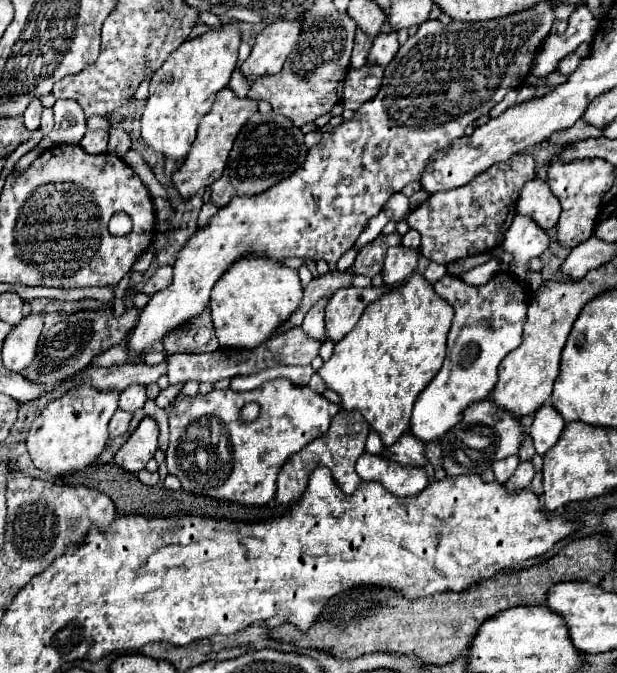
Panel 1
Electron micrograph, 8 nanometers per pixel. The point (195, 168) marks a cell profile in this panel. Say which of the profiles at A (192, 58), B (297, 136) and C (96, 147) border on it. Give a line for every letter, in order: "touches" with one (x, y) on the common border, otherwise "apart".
A: touches (199, 123)
B: touches (231, 149)
C: apart

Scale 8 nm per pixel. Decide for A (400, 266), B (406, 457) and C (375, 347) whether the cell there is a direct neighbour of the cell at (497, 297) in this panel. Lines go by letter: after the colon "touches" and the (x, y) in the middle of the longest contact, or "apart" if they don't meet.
A: apart
B: touches (417, 437)
C: touches (445, 353)

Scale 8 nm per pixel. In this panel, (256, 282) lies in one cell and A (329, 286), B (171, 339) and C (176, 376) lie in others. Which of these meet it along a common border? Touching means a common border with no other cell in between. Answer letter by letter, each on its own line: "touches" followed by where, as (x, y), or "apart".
A: touches (297, 306)
B: touches (213, 327)
C: touches (250, 348)

